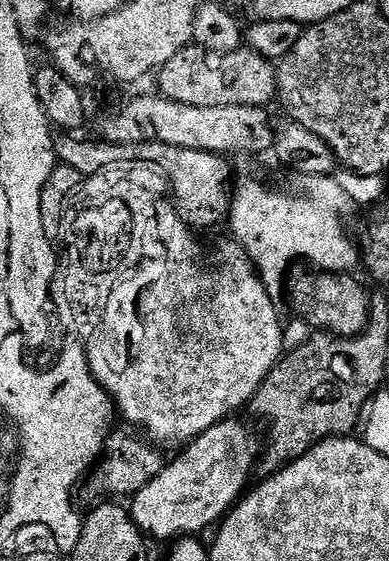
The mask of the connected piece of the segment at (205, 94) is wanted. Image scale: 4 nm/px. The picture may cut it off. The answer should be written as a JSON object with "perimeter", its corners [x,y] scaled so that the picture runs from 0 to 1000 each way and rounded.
{"perimeter":[[[494,78],[473,82],[465,93],[455,93],[455,100],[445,100],[445,107],[409,119],[406,166],[447,182],[517,193],[599,185],[684,191],[686,182],[704,184],[712,175],[717,152],[710,123],[699,105],[632,86],[573,94]]]}

